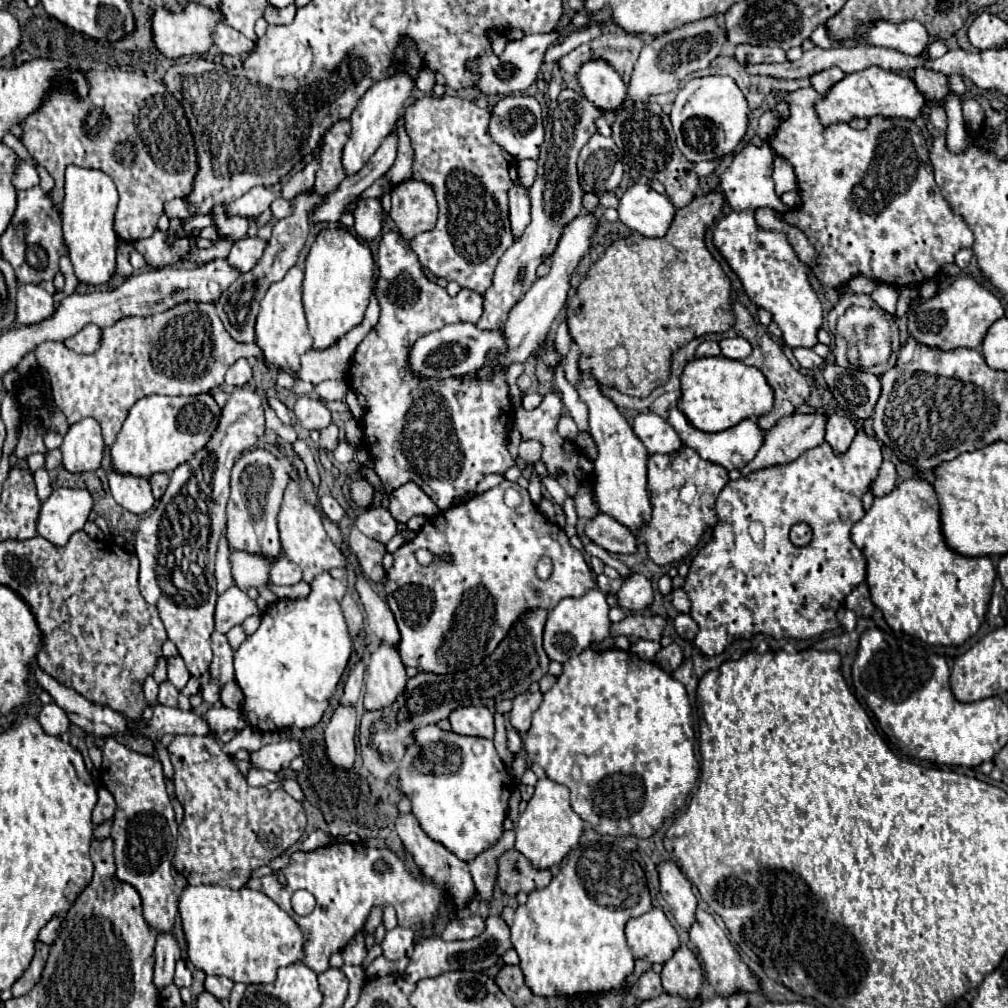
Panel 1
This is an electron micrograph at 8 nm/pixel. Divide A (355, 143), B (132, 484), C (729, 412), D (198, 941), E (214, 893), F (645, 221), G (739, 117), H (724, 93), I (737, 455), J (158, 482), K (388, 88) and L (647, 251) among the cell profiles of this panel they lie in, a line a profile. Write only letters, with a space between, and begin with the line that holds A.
A K
B
C
D E
F
G H
I
J
L

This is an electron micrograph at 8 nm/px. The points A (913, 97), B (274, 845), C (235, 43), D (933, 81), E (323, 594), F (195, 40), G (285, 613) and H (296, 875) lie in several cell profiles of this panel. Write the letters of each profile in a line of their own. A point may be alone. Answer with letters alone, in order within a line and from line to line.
A
B
C
D
E G
F
H

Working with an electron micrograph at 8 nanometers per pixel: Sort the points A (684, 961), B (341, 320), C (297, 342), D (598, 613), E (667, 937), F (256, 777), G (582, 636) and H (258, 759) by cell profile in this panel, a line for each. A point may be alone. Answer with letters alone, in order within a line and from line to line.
A
B
C
D G
E
F
H

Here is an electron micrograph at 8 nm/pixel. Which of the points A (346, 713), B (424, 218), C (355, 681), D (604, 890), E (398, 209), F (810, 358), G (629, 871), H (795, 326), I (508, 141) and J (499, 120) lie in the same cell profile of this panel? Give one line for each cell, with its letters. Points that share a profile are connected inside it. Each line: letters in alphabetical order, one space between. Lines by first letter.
A
B E
C
D G
F
H
I J

